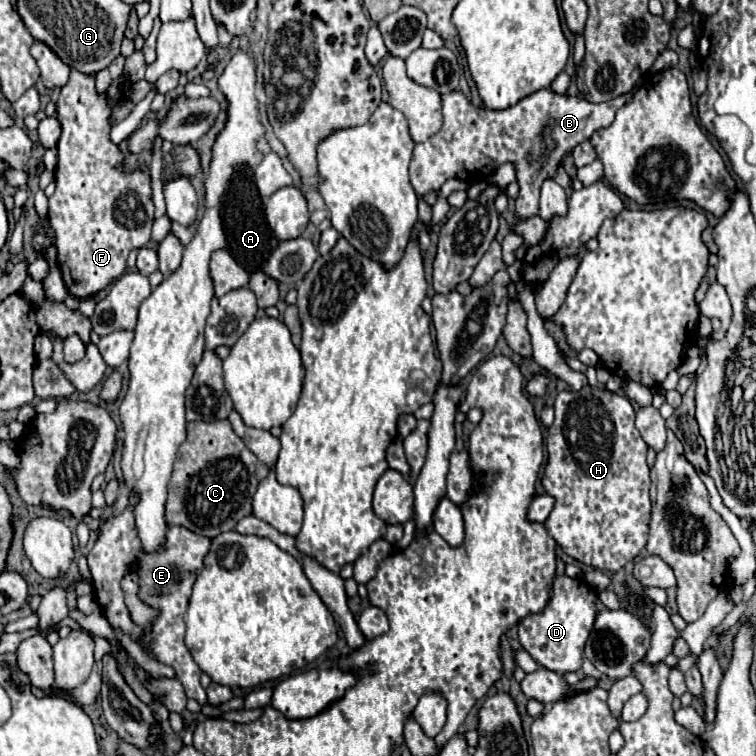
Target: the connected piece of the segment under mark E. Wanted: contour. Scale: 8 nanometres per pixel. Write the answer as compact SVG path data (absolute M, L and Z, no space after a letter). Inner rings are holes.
M131 494L127 508L119 516L111 516L103 522L99 538L89 552L89 570L93 576L93 594L109 620L113 630L121 630L127 634L133 642L143 642L143 638L149 634L149 642L145 646L147 654L155 660L171 666L177 672L179 682L185 688L187 698L195 698L201 706L209 704L207 692L199 684L201 670L195 664L191 652L187 650L183 636L185 636L185 624L183 616L187 612L187 604L191 598L191 588L203 568L203 560L211 548L211 538L195 534L183 526L171 526L165 536L165 544L157 548L155 552L143 552L139 544L139 532L135 528L135 504L139 504L139 498ZM137 570L139 574L139 598L157 610L157 616L151 620L149 628L143 628L131 620L131 612L123 600L123 588L121 580L127 572Z

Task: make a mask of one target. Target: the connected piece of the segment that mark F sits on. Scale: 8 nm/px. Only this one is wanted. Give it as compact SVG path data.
M71 70L71 76L69 76L69 82L61 88L61 94L59 94L59 100L57 100L57 120L63 128L61 132L61 138L59 138L59 144L57 144L57 150L59 150L59 162L57 162L57 168L55 168L55 194L49 198L49 222L55 230L55 242L57 242L57 250L59 250L59 270L63 274L63 282L69 290L69 294L81 298L81 296L93 296L97 294L99 290L103 290L113 278L119 278L123 272L125 272L125 262L127 262L127 256L133 248L143 248L147 246L149 238L151 238L151 226L153 226L153 200L151 200L151 178L147 172L127 172L123 170L125 168L125 158L127 154L111 142L109 138L109 132L111 132L111 112L115 108L119 108L121 100L115 102L115 104L109 104L107 102L107 92L99 94L97 88L95 88L95 76L87 76L85 72L79 72L79 70Z

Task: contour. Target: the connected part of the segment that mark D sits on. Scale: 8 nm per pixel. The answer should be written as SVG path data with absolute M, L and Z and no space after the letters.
M557 576L553 582L551 602L545 606L541 614L531 614L523 622L519 622L519 640L521 646L531 654L535 662L551 672L575 672L582 665L587 636L593 628L597 608L595 608L595 592L589 584L569 576Z

